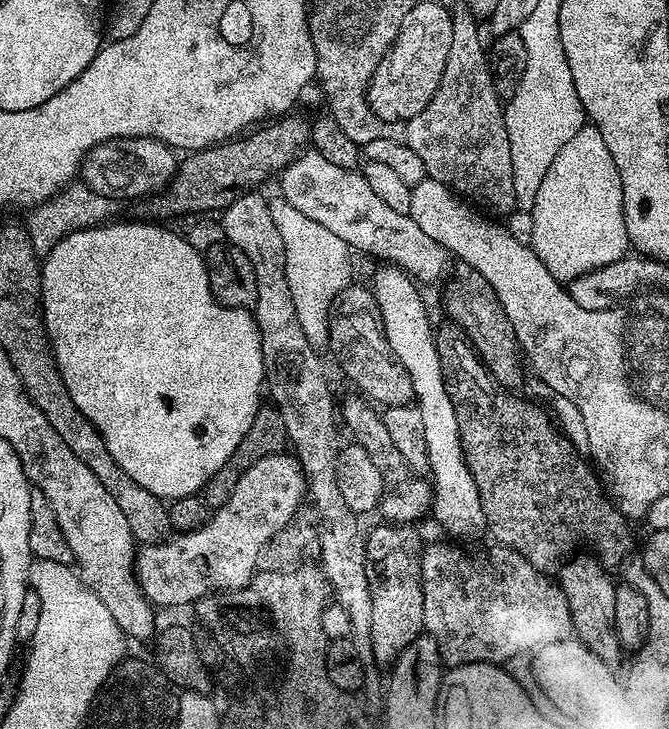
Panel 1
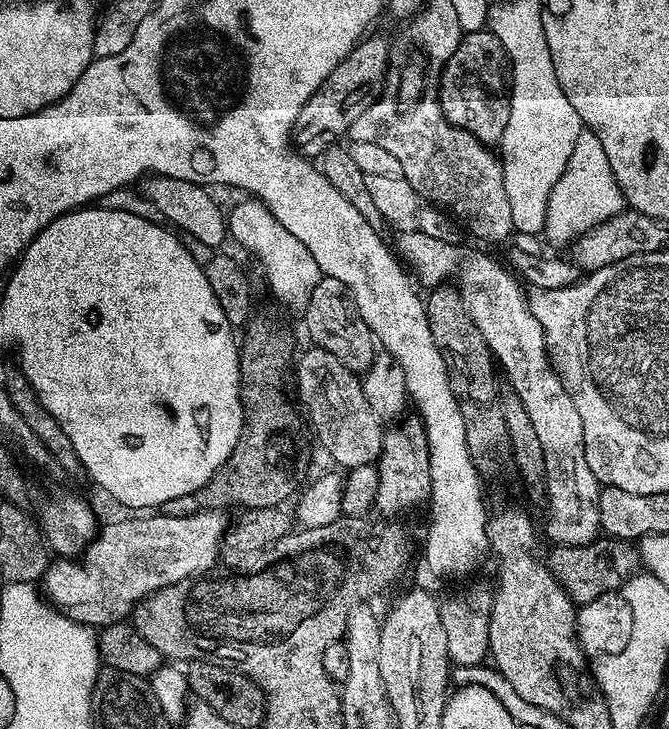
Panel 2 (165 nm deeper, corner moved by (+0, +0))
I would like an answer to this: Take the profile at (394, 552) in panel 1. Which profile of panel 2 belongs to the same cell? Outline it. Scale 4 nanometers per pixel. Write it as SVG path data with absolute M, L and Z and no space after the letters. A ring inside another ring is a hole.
M405 415L385 431L382 454L375 467L379 474L375 503L382 511L389 512L389 517L396 518L399 512L408 512L419 504L429 503L432 495L430 446L419 415Z

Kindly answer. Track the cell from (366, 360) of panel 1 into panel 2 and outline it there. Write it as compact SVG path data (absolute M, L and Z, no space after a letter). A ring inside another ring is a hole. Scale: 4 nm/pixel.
M321 275L318 286L314 286L314 294L310 294L310 302L302 309L302 316L304 328L312 339L309 341L315 347L334 354L338 362L342 362L354 373L363 374L368 371L374 359L374 337L361 318L360 311L353 304L348 287L338 282L338 278Z

